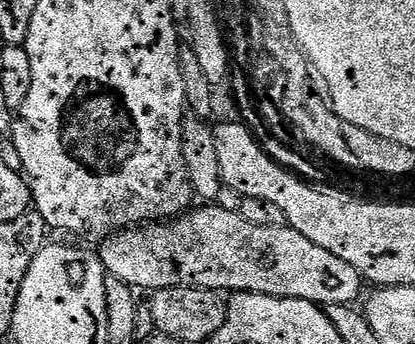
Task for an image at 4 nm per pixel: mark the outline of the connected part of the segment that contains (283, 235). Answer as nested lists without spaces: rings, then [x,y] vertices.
[[[208,204],[208,209],[195,207],[166,221],[144,223],[102,238],[98,242],[97,252],[104,270],[112,278],[130,285],[135,291],[158,291],[175,289],[178,285],[190,285],[197,289],[227,289],[226,291],[305,299],[320,307],[351,305],[358,299],[359,292],[365,286],[363,274],[357,271],[357,267],[345,263],[345,259],[337,259],[333,251],[317,247],[313,239],[305,239],[305,235],[286,224],[257,226],[256,223],[247,222],[234,208],[218,209],[215,205],[217,204]]]

